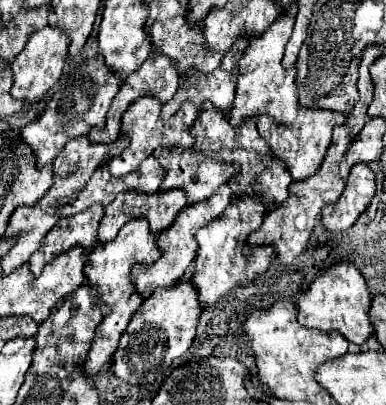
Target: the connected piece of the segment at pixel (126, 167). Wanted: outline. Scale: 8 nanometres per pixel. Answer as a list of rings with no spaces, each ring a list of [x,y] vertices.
[[[146,95],[146,97],[140,97],[136,99],[124,113],[122,121],[120,121],[120,137],[124,137],[128,141],[126,145],[126,151],[118,157],[114,157],[112,161],[108,161],[108,167],[110,167],[110,173],[112,175],[126,175],[130,171],[134,171],[146,157],[152,155],[152,151],[156,147],[178,147],[178,149],[190,149],[194,145],[194,139],[192,139],[192,133],[190,133],[190,127],[194,125],[196,117],[198,117],[198,107],[190,105],[190,103],[184,103],[180,107],[180,111],[162,125],[160,121],[160,101],[156,101],[154,97]]]

